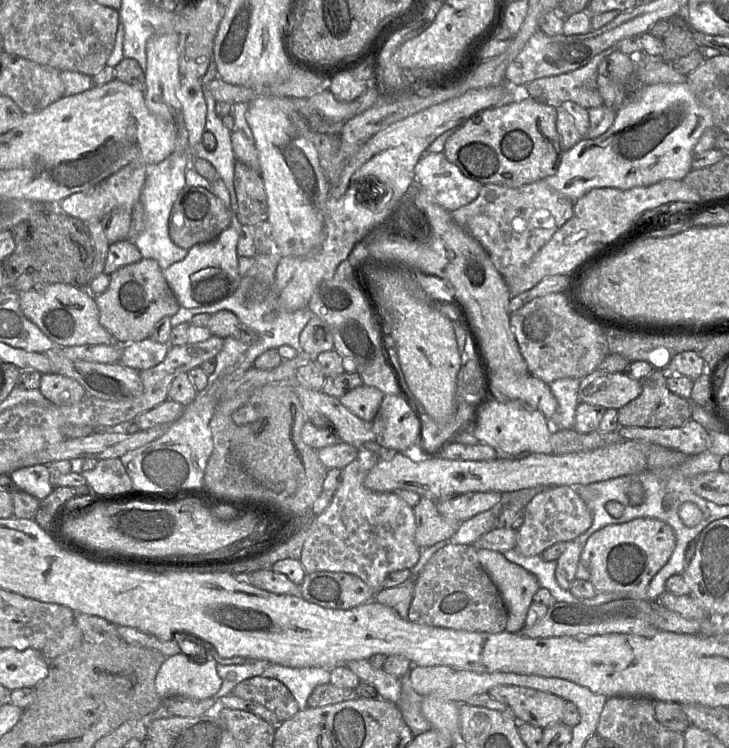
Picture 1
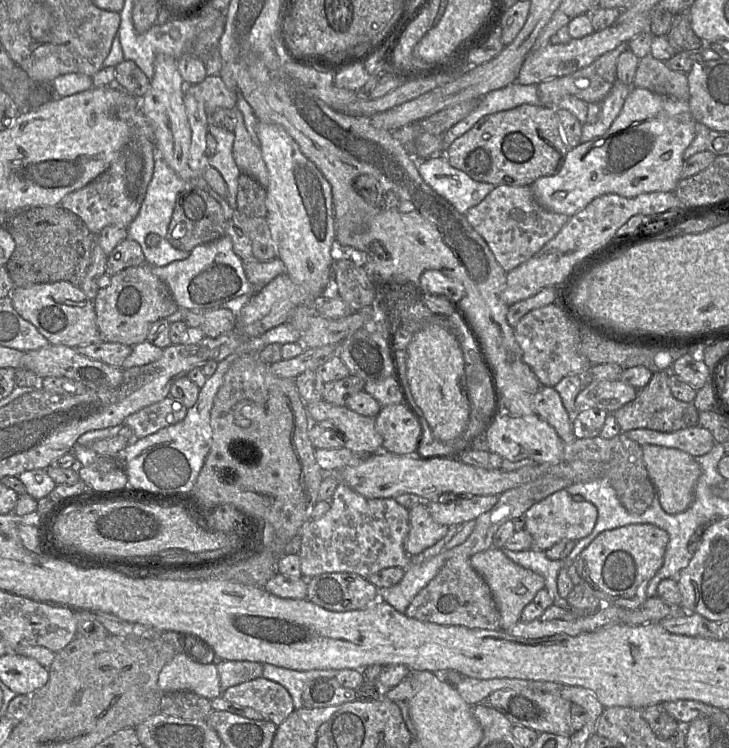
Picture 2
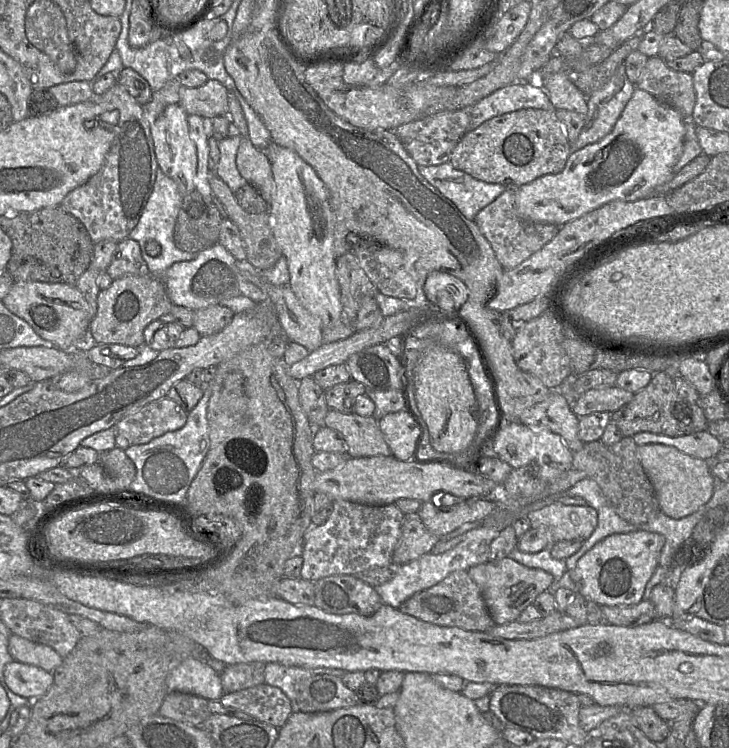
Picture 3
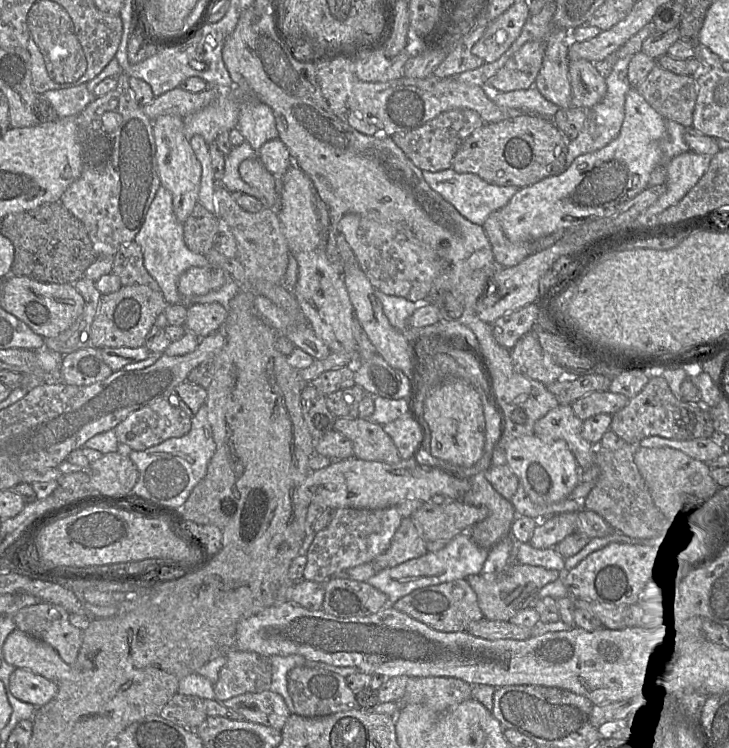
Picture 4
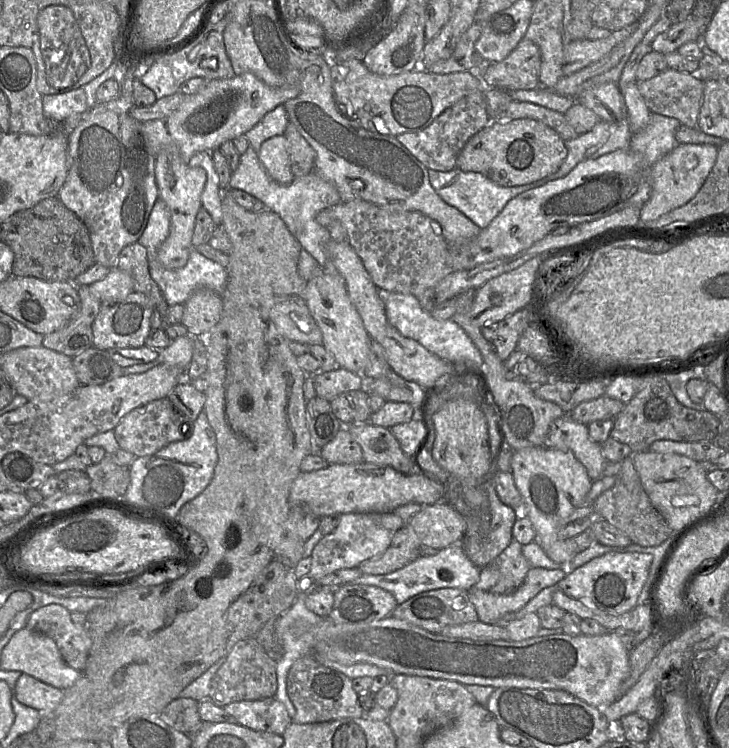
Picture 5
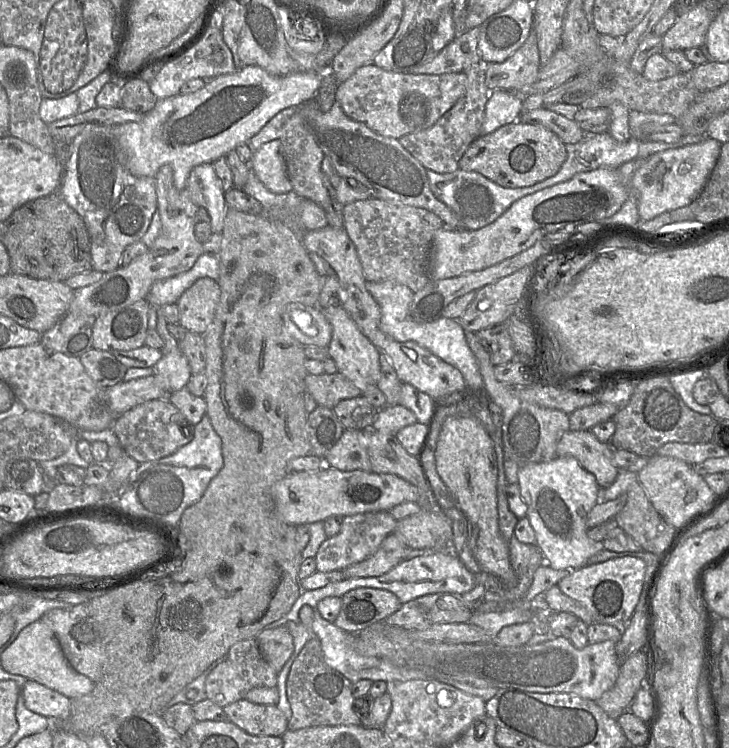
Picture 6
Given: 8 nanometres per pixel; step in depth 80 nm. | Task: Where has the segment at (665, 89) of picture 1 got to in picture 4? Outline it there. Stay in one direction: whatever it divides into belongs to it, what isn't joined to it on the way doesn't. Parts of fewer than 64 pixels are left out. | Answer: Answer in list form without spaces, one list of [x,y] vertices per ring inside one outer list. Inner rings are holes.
[[[631,87],[626,96],[625,117],[619,135],[595,152],[578,156],[566,170],[520,190],[499,210],[499,220],[506,237],[513,243],[535,242],[559,230],[566,230],[588,218],[601,218],[614,212],[648,187],[653,170],[663,164],[662,139],[666,119]]]

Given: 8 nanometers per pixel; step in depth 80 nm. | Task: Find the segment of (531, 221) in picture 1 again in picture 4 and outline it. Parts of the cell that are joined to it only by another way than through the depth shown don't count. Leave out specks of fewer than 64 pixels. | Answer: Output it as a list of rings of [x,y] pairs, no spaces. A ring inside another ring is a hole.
[[[499,211],[491,213],[482,225],[492,246],[495,262],[499,268],[512,267],[533,254],[537,242],[511,242],[503,232]]]

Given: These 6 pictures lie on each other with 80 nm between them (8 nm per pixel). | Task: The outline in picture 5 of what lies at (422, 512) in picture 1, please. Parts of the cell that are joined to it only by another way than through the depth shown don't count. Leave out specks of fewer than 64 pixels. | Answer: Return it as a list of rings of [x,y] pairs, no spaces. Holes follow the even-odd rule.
[[[406,524],[393,536],[386,551],[362,562],[358,569],[364,575],[382,575],[398,570],[421,555],[421,544]]]

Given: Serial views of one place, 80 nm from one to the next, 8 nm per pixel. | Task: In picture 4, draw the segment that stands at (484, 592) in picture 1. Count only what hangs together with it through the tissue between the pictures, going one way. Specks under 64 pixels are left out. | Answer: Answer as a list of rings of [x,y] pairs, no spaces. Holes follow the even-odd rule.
[[[459,579],[418,589],[401,598],[393,608],[441,632],[463,632],[484,618],[477,595],[467,579]]]

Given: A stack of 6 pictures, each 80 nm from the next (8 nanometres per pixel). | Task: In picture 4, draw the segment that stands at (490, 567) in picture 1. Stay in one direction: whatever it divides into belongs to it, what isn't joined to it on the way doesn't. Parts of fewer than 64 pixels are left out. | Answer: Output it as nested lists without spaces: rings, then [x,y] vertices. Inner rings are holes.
[[[512,563],[493,580],[487,580],[481,574],[469,575],[466,579],[477,595],[478,605],[484,618],[491,621],[507,622],[522,610],[530,607],[538,600],[540,590],[562,575],[557,570],[546,569],[541,566]]]

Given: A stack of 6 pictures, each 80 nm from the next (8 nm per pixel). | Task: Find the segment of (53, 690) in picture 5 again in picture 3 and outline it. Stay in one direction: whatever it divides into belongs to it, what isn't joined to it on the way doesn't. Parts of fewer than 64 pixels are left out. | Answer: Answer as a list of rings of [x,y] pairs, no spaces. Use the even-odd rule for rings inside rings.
[[[15,660],[5,665],[3,674],[10,690],[27,699],[43,696],[53,684],[53,673]]]

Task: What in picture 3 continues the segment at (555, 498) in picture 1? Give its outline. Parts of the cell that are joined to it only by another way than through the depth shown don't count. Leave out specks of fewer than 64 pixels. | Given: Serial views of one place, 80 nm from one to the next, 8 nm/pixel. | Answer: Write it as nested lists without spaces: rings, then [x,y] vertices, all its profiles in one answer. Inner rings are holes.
[[[552,503],[527,515],[531,528],[546,526],[551,533],[551,543],[563,540],[587,540],[598,524],[597,511],[589,506]]]

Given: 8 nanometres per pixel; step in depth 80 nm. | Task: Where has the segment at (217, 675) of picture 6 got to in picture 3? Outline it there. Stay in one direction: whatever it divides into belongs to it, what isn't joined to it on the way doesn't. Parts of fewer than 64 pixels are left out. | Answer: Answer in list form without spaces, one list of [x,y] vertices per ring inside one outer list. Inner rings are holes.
[[[263,662],[226,665],[220,674],[224,693],[231,693],[265,683]]]

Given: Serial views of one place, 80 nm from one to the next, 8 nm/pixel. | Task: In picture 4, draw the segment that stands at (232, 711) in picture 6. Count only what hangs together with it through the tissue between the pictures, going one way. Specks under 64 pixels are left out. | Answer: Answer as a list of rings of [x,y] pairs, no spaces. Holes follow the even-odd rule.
[[[271,690],[241,694],[220,702],[242,715],[244,720],[281,731],[290,711],[283,697]]]

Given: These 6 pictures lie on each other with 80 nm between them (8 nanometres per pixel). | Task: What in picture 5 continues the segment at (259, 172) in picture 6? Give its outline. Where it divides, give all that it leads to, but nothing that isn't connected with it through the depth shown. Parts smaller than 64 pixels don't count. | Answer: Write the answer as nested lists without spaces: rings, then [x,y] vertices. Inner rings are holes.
[[[284,135],[264,141],[257,152],[258,158],[269,176],[280,184],[289,184],[294,176],[291,171],[287,140]]]

